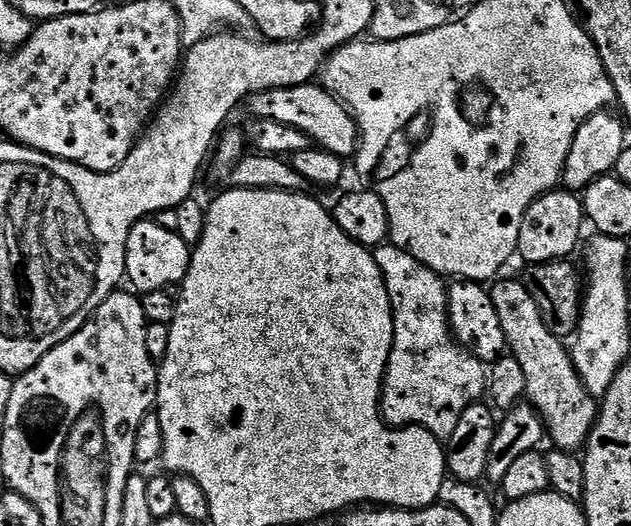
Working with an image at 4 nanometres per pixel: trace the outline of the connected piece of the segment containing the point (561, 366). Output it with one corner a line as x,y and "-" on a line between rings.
496,279
489,291
497,318
501,318
501,330
505,330
510,355
521,362
521,370
525,370
527,375
526,399
543,419
546,435
555,443
552,445
556,449
582,449
597,419
596,397
583,384
564,341
545,326
541,310
537,310
537,302
533,302
526,283
522,279
503,279

